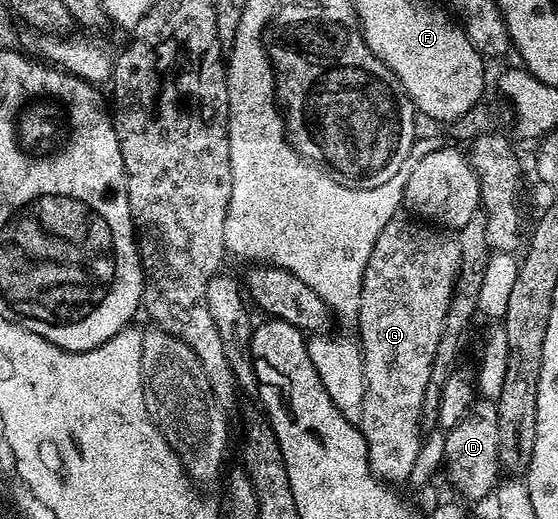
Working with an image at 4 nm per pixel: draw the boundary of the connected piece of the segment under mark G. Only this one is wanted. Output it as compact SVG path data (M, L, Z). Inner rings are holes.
M403 217L389 221L386 229L378 233L378 241L370 253L370 261L366 261L362 281L358 339L364 353L366 393L358 426L368 442L368 458L372 461L372 470L385 481L407 480L418 458L422 442L420 418L426 415L426 387L430 385L430 373L438 353L438 343L444 333L444 322L456 288L456 279L460 276L460 262L463 260L459 238L451 230L424 221L417 222Z

